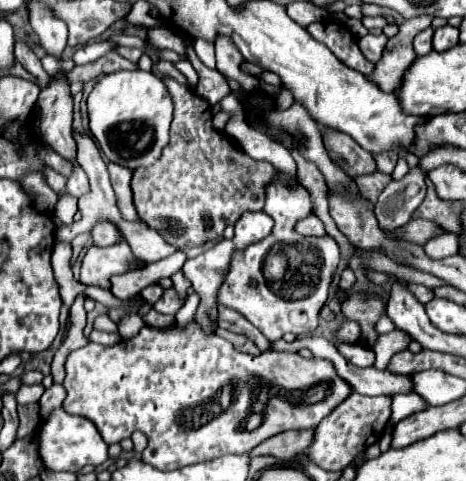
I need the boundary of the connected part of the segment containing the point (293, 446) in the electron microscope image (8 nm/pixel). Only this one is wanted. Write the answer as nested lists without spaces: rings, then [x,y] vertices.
[[[312,429],[306,431],[286,431],[278,433],[278,437],[270,437],[262,441],[262,445],[254,447],[250,451],[250,457],[260,457],[260,455],[272,455],[280,461],[288,461],[296,457],[298,453],[306,451],[308,445],[312,443]]]

